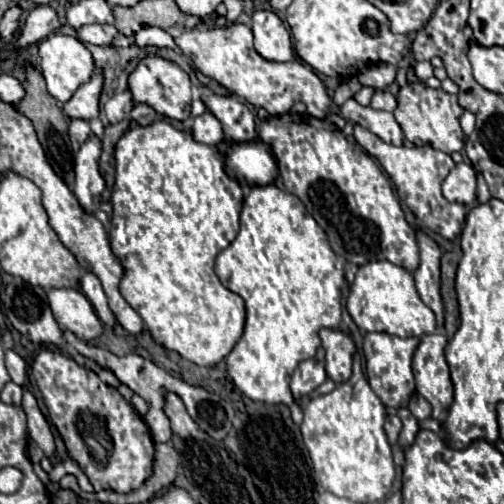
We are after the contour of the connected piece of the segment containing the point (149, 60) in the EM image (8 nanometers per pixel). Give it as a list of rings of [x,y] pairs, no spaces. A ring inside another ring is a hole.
[[[144,57],[138,63],[138,67],[130,73],[128,89],[132,93],[134,103],[146,103],[154,107],[160,115],[166,115],[178,121],[184,121],[190,117],[190,79],[172,61],[166,61],[162,57]]]

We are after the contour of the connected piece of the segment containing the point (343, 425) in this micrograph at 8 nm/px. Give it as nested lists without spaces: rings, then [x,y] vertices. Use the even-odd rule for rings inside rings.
[[[354,355],[354,373],[346,383],[340,383],[334,391],[326,395],[318,395],[310,399],[310,403],[304,407],[304,423],[300,425],[304,443],[310,451],[310,459],[314,463],[314,473],[324,489],[338,497],[346,497],[356,503],[374,503],[388,495],[392,489],[392,481],[396,475],[394,461],[392,461],[392,449],[384,433],[384,419],[386,419],[386,407],[384,403],[374,395],[368,381],[362,375],[360,369],[360,355]]]

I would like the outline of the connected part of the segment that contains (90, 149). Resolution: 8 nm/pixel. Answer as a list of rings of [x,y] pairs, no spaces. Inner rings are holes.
[[[90,137],[82,149],[76,155],[76,183],[74,183],[74,195],[84,207],[86,213],[94,215],[100,207],[100,193],[104,191],[104,179],[98,171],[98,159],[100,159],[100,141],[96,137]]]

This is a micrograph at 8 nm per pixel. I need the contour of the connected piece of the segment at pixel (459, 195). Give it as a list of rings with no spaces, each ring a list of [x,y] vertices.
[[[458,163],[442,181],[442,193],[448,201],[472,207],[476,203],[476,171],[470,163]]]

